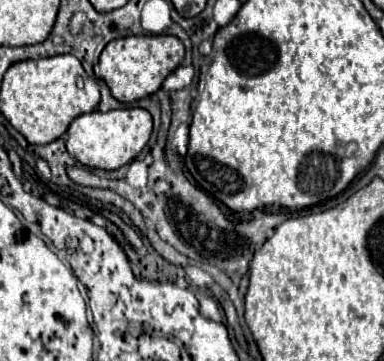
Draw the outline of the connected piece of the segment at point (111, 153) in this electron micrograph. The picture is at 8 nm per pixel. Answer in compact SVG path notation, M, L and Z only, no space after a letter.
M115 109L115 111L91 111L79 115L66 133L66 149L77 161L91 169L119 169L121 165L131 163L141 149L147 145L153 131L151 113L145 109Z

